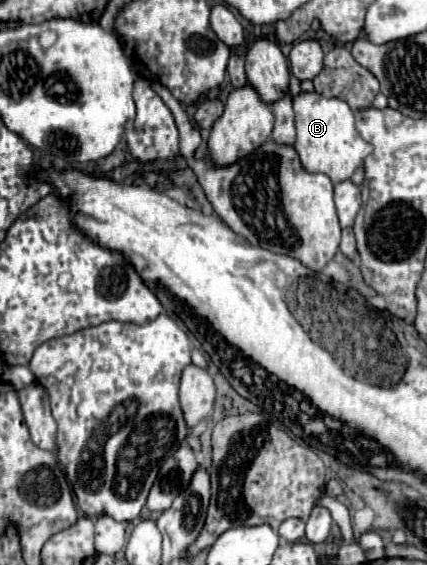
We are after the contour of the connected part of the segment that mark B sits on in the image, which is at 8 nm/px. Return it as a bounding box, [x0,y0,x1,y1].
[293,92,371,184]

